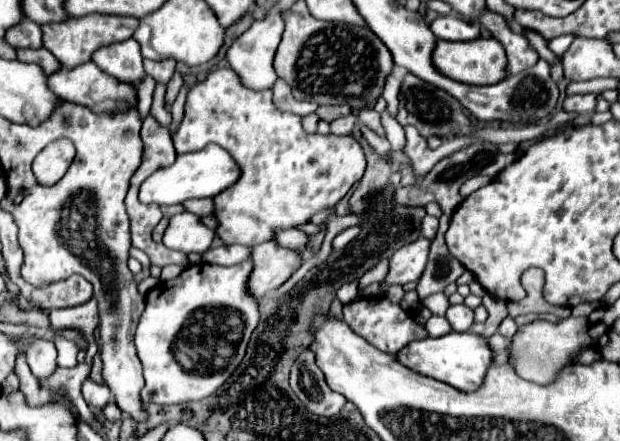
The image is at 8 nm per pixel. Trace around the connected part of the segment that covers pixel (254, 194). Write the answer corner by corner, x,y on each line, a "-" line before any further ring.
215,69
207,75
205,81
197,83
189,93
187,93
187,103
185,103
185,115
183,115
183,121
179,123
175,135
173,135
173,143
175,143
175,151
177,153
189,153
189,151
199,151
199,149
205,149
207,143
217,143
221,145
225,151
229,151
229,155
233,155
235,163
241,167
241,179
237,183
233,183
233,187
227,187
225,191
221,191
221,195
215,197
215,217
219,221
217,225
217,235
221,237
221,241
225,245
245,245
245,247
255,247
259,243
265,243
269,239
275,239
277,231
283,231
283,229
295,229
299,225
305,225
311,221
311,217
327,207
335,207
339,199
345,197
345,193
363,177
365,173
365,155
363,155
363,149
361,145
357,143
355,137
347,135
347,137
337,137
337,135
319,135
319,133
307,133
303,127
301,127
301,119
293,113
283,113
279,109
275,109
275,105
271,103
271,91
265,89
265,91
249,91
249,87
245,87
241,83
241,79
237,77
237,73
233,69

